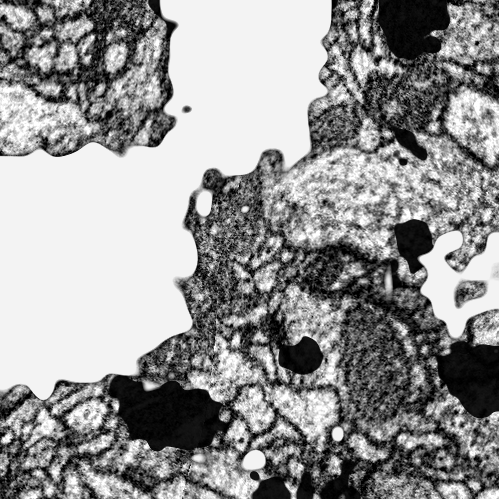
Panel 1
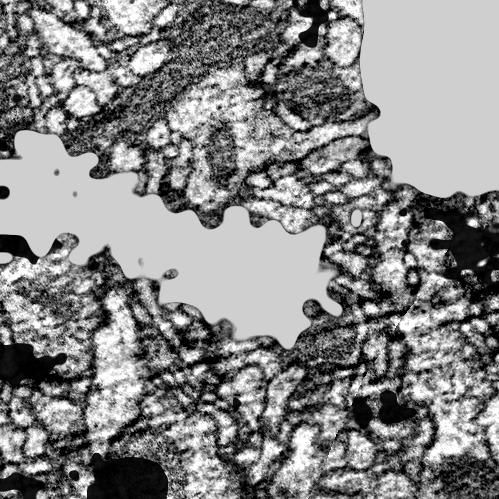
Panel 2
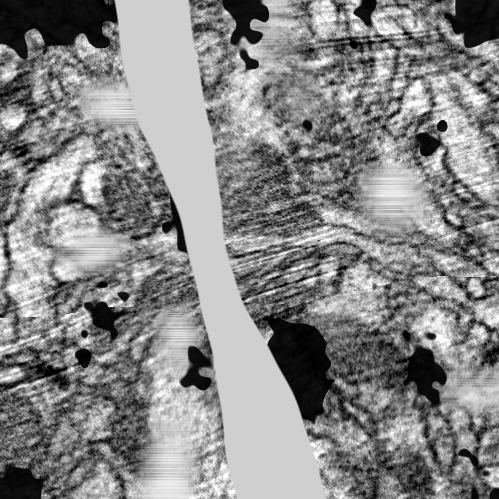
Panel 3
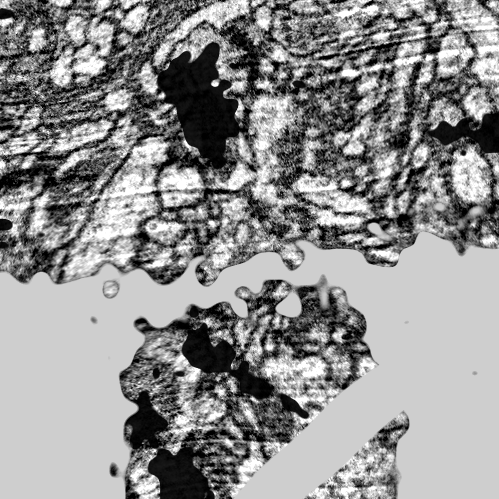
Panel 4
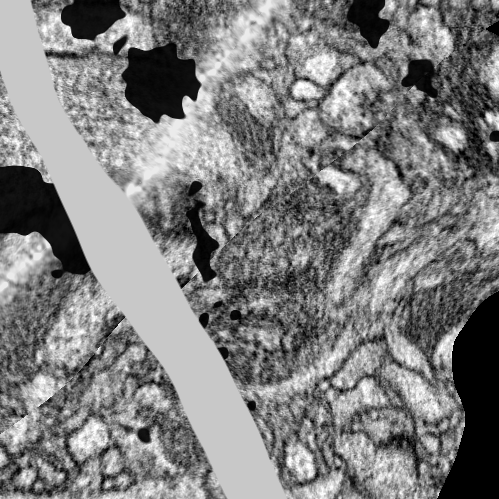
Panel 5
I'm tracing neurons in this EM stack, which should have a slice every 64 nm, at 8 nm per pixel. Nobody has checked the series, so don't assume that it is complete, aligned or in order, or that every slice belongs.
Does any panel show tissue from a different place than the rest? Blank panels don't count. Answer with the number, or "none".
none

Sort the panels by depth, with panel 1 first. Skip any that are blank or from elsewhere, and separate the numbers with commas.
1, 5, 3, 4, 2

